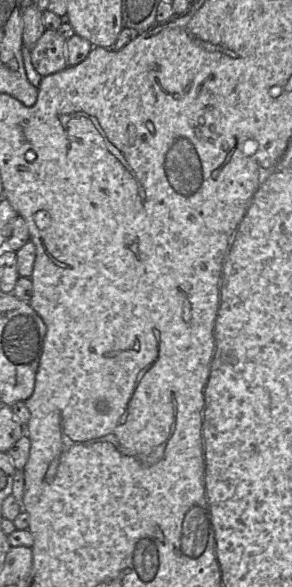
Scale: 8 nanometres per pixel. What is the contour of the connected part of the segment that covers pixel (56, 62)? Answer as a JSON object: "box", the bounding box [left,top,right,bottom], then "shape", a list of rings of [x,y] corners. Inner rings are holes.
{"box":[31,29,68,77],"shape":[[[46,29],[31,48],[31,62],[42,77],[68,67],[65,43],[66,39],[58,31]]]}

